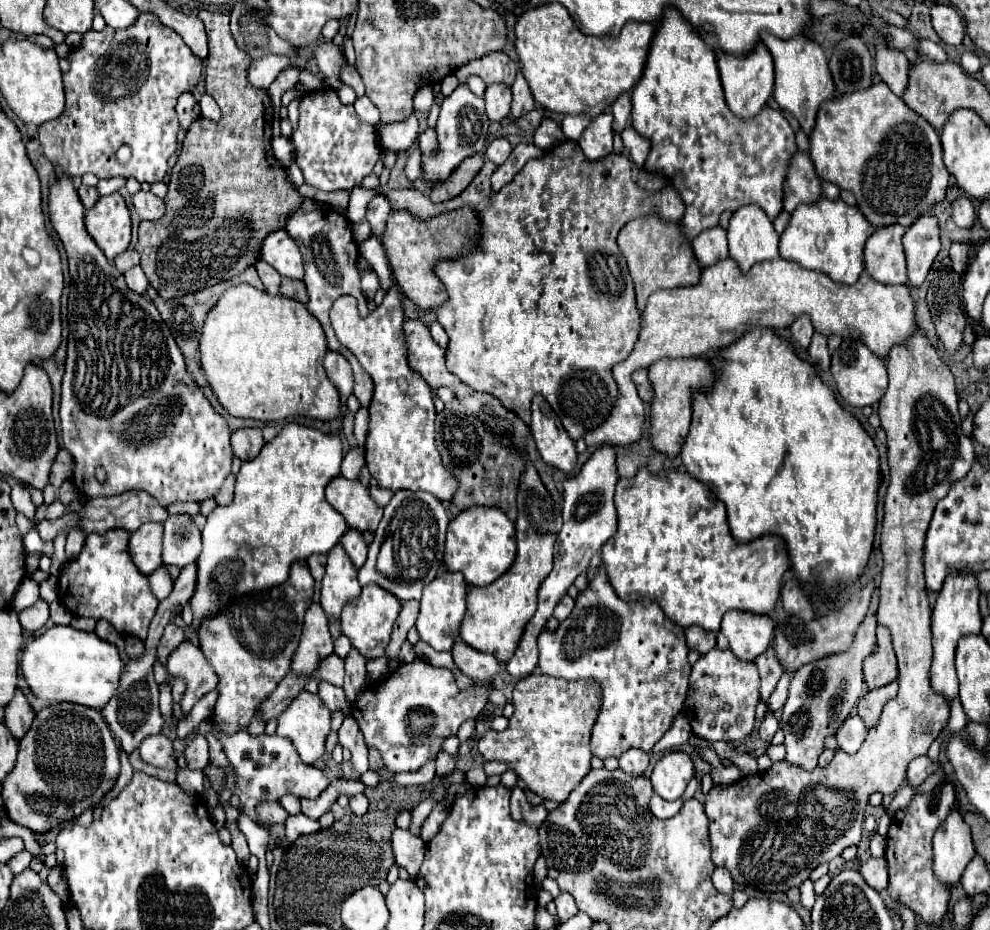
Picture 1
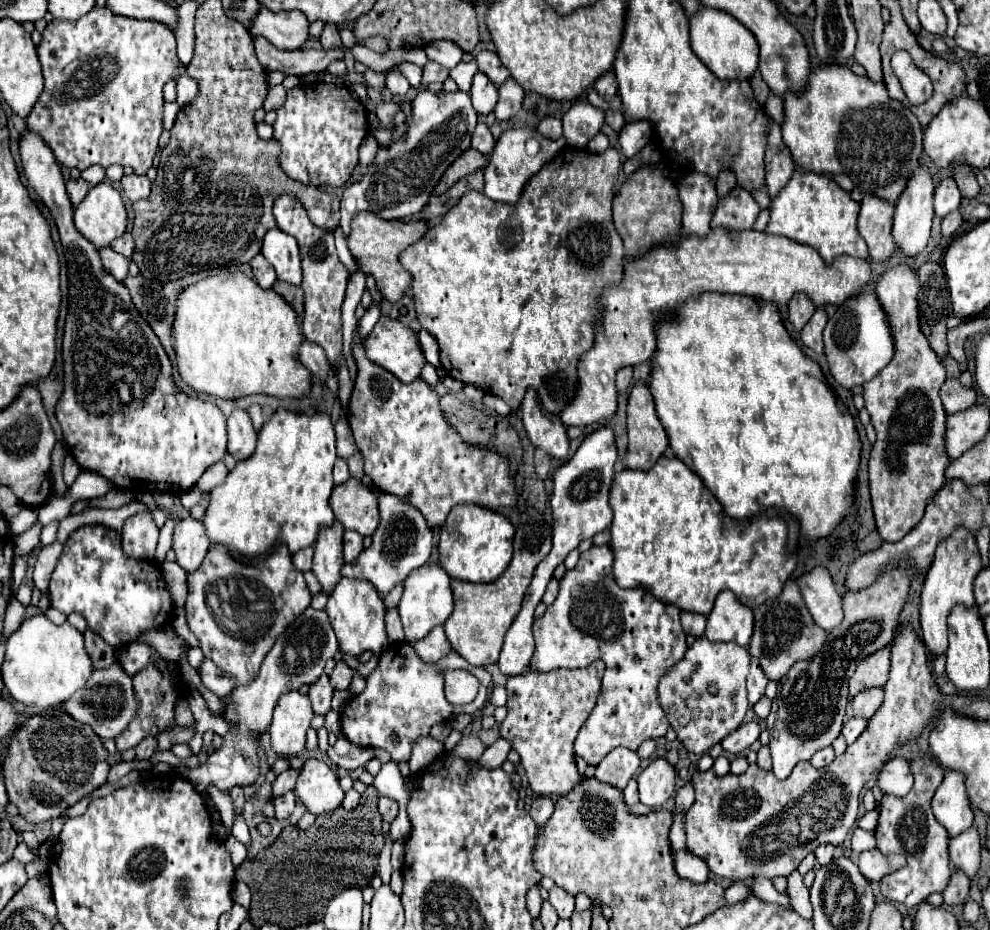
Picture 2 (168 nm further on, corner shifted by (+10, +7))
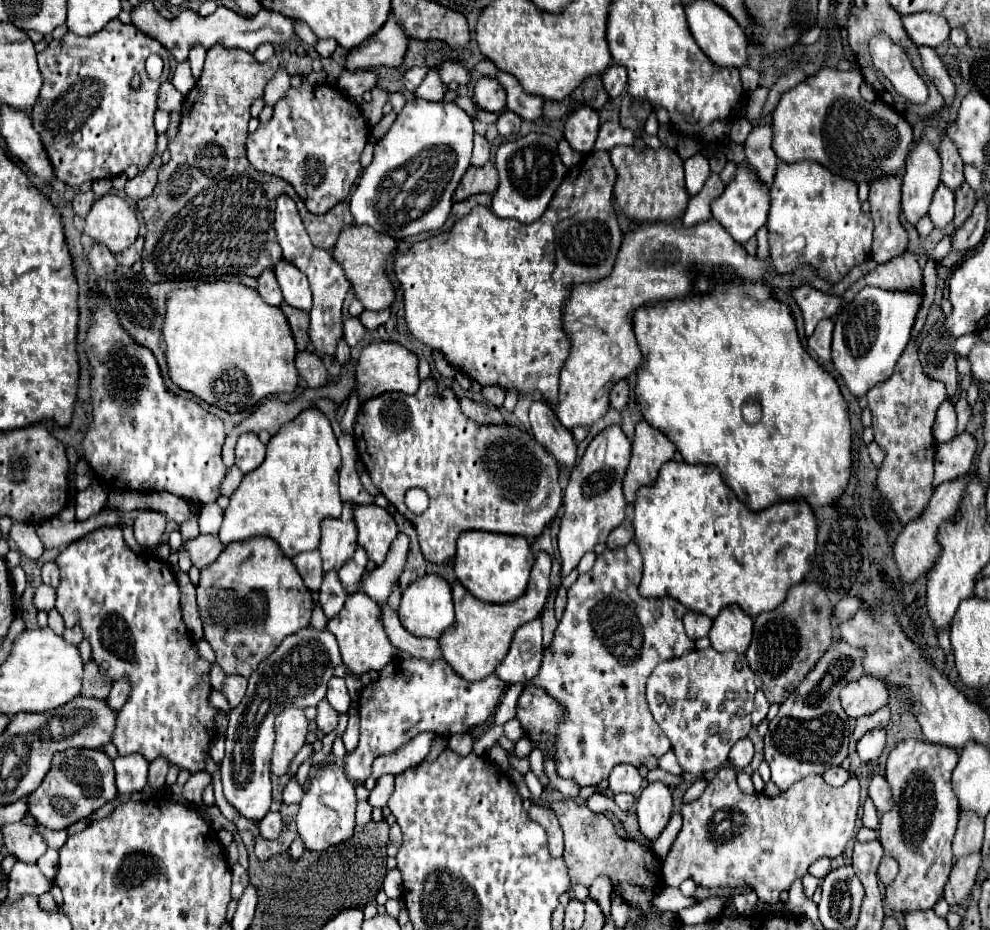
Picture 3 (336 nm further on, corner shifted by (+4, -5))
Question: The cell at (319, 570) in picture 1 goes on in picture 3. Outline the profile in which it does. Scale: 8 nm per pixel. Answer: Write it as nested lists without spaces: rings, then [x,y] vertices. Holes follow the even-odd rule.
[[[319,550],[313,552],[301,552],[293,558],[305,586],[311,592],[317,592],[321,586],[321,578],[323,578],[323,568],[321,568],[321,558],[319,558]]]

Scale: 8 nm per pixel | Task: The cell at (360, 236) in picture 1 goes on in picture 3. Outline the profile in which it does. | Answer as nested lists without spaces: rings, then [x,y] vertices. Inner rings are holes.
[[[421,98],[407,100],[389,132],[375,144],[371,164],[363,168],[359,176],[359,184],[351,196],[355,224],[367,224],[395,240],[441,228],[449,218],[455,188],[471,164],[471,150],[473,120],[465,110],[453,102],[427,102]]]

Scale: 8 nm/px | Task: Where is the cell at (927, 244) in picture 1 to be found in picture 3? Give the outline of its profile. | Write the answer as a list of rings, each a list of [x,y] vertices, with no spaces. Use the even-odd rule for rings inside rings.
[[[925,140],[915,142],[911,154],[907,154],[907,166],[903,174],[903,200],[901,200],[903,214],[911,224],[915,224],[919,218],[927,214],[933,192],[939,184],[939,174],[941,174],[941,160],[937,150]]]

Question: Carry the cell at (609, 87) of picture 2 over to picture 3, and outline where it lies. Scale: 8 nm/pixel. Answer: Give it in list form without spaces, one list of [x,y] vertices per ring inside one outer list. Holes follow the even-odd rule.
[[[611,64],[603,72],[603,86],[611,98],[617,98],[619,94],[623,94],[623,90],[627,86],[627,70],[623,70],[623,66]]]

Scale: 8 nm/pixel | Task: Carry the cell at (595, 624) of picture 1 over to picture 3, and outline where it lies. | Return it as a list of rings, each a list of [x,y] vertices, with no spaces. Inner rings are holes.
[[[631,540],[623,548],[607,548],[601,552],[587,574],[581,574],[577,582],[569,588],[569,600],[553,638],[551,652],[543,654],[543,664],[539,674],[531,680],[533,686],[545,690],[551,698],[555,698],[563,708],[561,730],[557,732],[557,748],[555,748],[555,770],[561,778],[571,778],[579,786],[595,786],[607,774],[611,774],[613,766],[625,762],[633,766],[641,766],[647,756],[661,758],[667,750],[671,750],[669,738],[659,730],[653,720],[647,700],[645,700],[645,682],[657,664],[683,656],[695,650],[693,638],[689,638],[683,630],[681,618],[687,608],[671,598],[643,598],[639,594],[639,578],[643,574],[643,560],[635,540]],[[567,650],[571,654],[567,654]],[[623,730],[619,736],[617,732]]]

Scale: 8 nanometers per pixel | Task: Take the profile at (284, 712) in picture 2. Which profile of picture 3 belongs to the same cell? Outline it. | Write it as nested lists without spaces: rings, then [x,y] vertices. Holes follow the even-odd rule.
[[[287,708],[275,718],[275,746],[271,754],[271,774],[287,774],[287,766],[301,750],[307,736],[307,718],[301,708]]]

